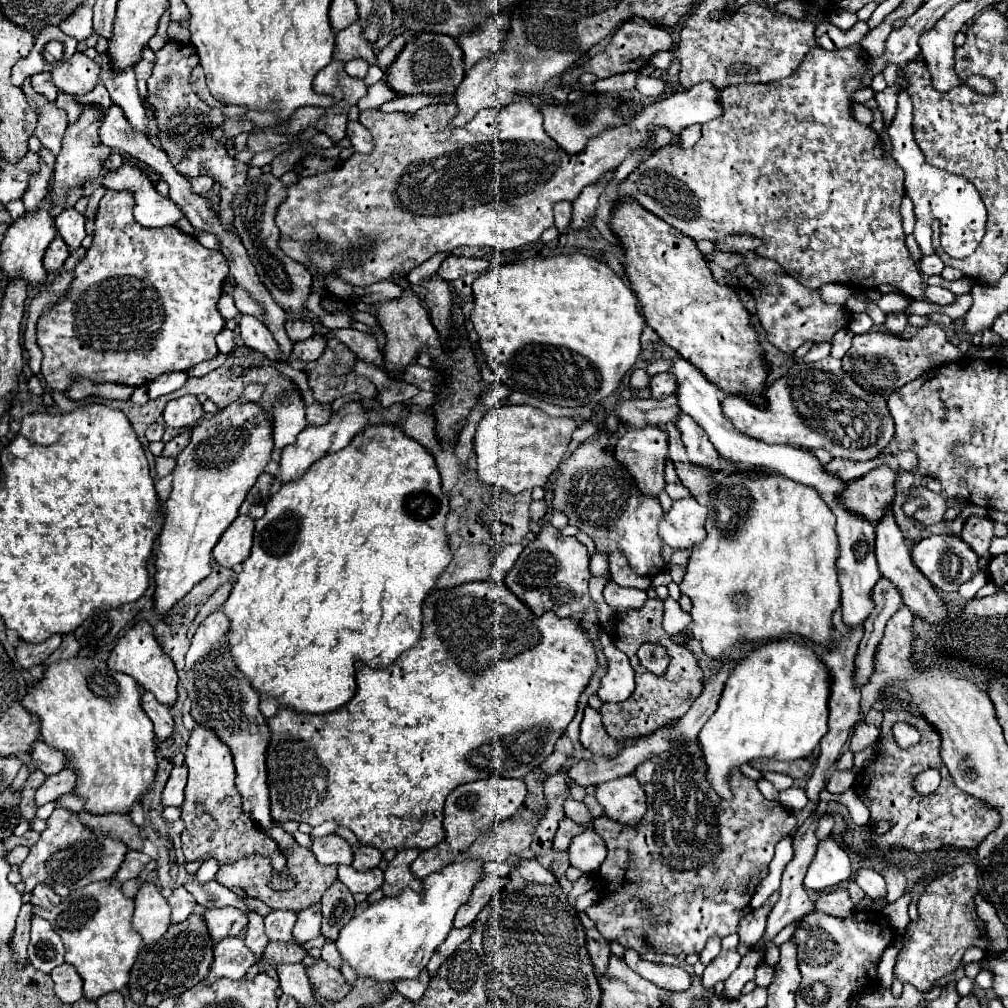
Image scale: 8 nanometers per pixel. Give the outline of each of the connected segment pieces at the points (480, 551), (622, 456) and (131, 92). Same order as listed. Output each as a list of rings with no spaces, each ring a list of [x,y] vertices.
[[[462,545],[454,551],[450,565],[438,577],[436,589],[448,589],[470,581],[490,579],[490,551],[486,545]]]
[[[644,427],[644,429],[626,429],[624,437],[618,439],[614,449],[616,461],[632,475],[638,493],[644,497],[658,497],[664,491],[664,461],[668,457],[668,437],[658,427]]]
[[[106,55],[102,57],[100,67],[102,67],[100,83],[106,85],[112,101],[124,111],[124,115],[134,131],[148,135],[148,115],[144,109],[144,99],[140,97],[140,93],[136,89],[134,71],[126,69],[126,73],[112,73]]]

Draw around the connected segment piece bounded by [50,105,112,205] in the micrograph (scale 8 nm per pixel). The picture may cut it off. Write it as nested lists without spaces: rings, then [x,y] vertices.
[[[86,105],[80,119],[66,129],[66,135],[62,139],[62,151],[56,157],[54,185],[52,185],[52,191],[50,191],[52,205],[66,203],[66,197],[74,187],[84,187],[88,181],[94,181],[96,177],[100,177],[104,163],[106,163],[108,155],[112,153],[112,149],[106,147],[98,137],[98,115],[100,115],[100,111],[96,107]]]

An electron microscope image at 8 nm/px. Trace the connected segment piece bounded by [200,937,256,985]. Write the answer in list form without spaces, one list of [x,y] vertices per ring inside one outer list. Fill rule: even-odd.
[[[226,937],[214,943],[212,951],[214,951],[214,961],[210,965],[210,973],[200,981],[202,985],[212,985],[222,977],[240,979],[242,975],[246,975],[250,965],[256,963],[254,955],[248,951],[248,947],[240,937]]]

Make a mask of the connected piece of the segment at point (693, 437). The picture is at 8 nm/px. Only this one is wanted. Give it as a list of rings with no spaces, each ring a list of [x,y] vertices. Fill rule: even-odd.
[[[684,411],[678,415],[674,425],[682,433],[682,441],[686,445],[688,455],[690,455],[690,463],[710,467],[710,463],[714,461],[714,455],[718,455],[718,453],[716,453],[714,445],[708,441],[706,431]]]

